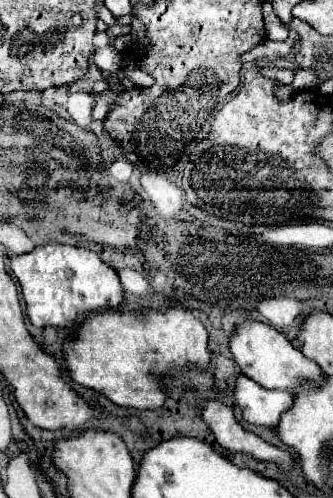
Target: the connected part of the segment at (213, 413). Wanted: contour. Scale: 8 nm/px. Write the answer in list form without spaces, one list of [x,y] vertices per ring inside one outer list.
[[[206,400],[202,404],[202,418],[214,432],[218,444],[230,452],[242,452],[242,454],[250,454],[258,460],[278,462],[284,468],[288,468],[294,462],[294,458],[286,450],[270,446],[256,434],[246,432],[236,422],[232,410],[226,404],[222,404],[220,400]]]

